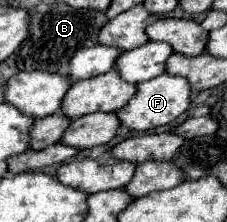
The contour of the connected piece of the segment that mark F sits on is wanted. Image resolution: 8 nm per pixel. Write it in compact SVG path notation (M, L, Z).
M161 74L153 80L141 82L137 86L137 94L127 102L127 106L123 106L117 116L121 120L123 126L127 126L129 130L137 130L137 132L147 132L153 130L157 126L165 126L177 120L179 114L187 112L191 106L191 98L193 98L193 88L191 84L183 78L183 76L171 76L171 74Z

